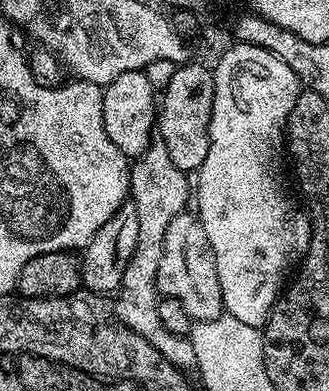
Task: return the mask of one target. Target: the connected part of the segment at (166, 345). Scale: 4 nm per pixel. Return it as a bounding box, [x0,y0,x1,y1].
[114,135,195,371]

